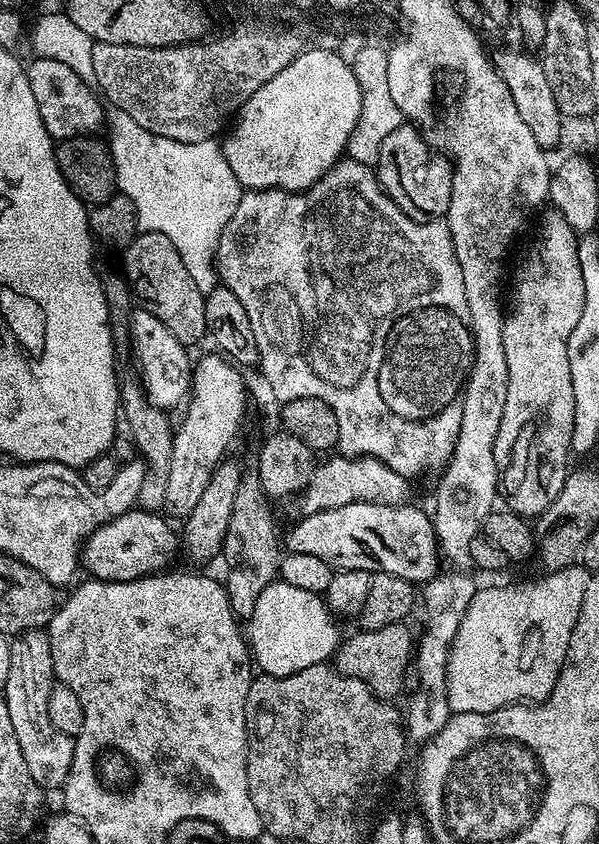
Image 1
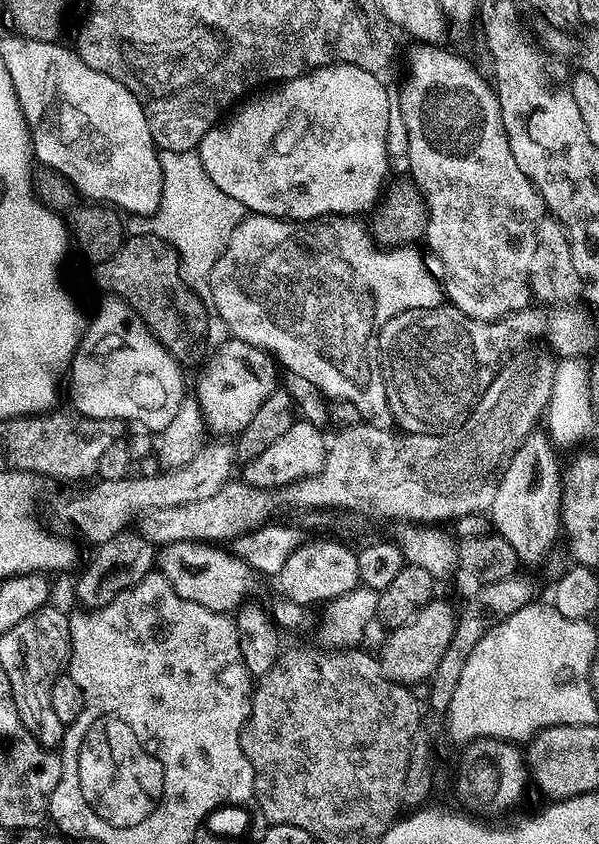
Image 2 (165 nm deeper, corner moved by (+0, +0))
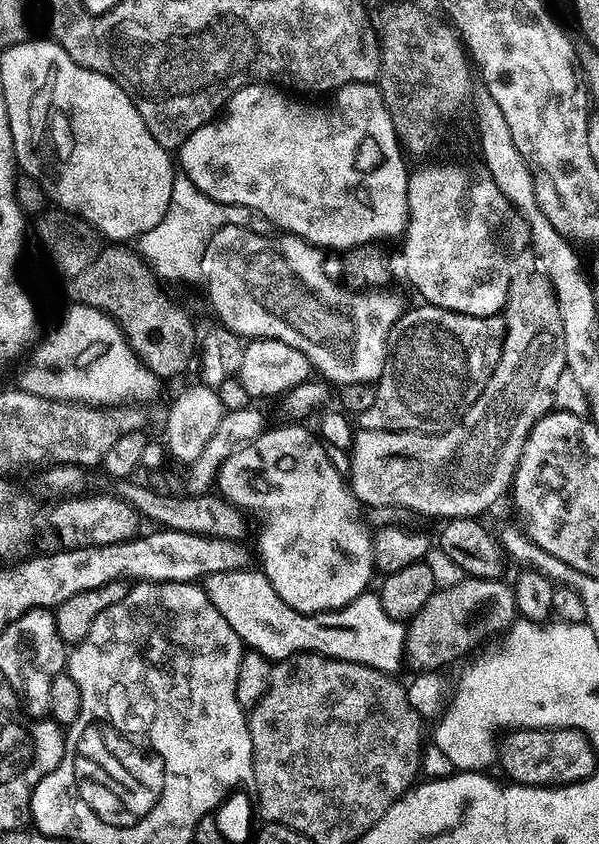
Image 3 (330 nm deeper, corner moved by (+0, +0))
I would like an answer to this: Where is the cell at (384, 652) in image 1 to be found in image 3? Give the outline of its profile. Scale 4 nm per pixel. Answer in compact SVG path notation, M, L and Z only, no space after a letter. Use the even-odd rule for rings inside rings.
M466 578L458 586L437 590L430 602L426 602L426 606L422 606L422 610L418 610L418 614L407 621L407 663L413 664L416 670L444 670L447 664L474 651L483 640L507 633L516 623L518 611L513 585L504 583L503 579Z

